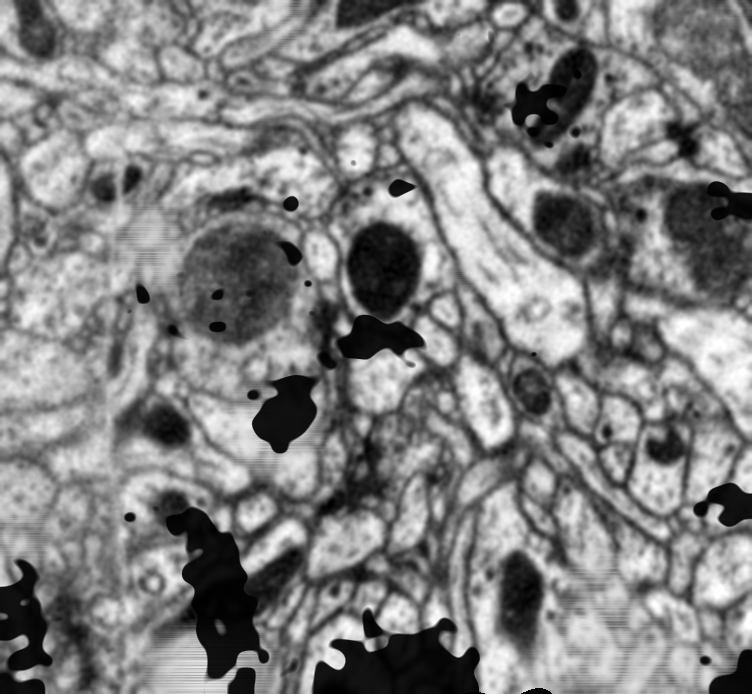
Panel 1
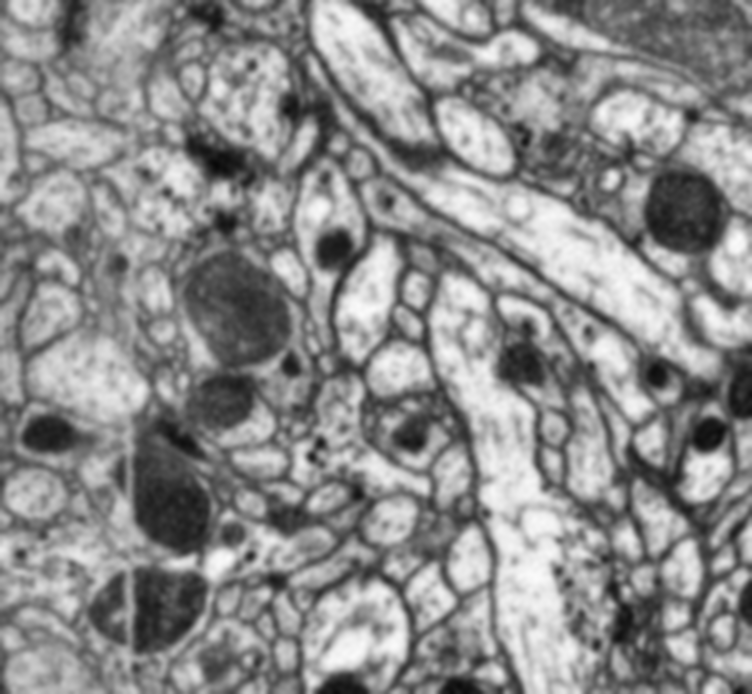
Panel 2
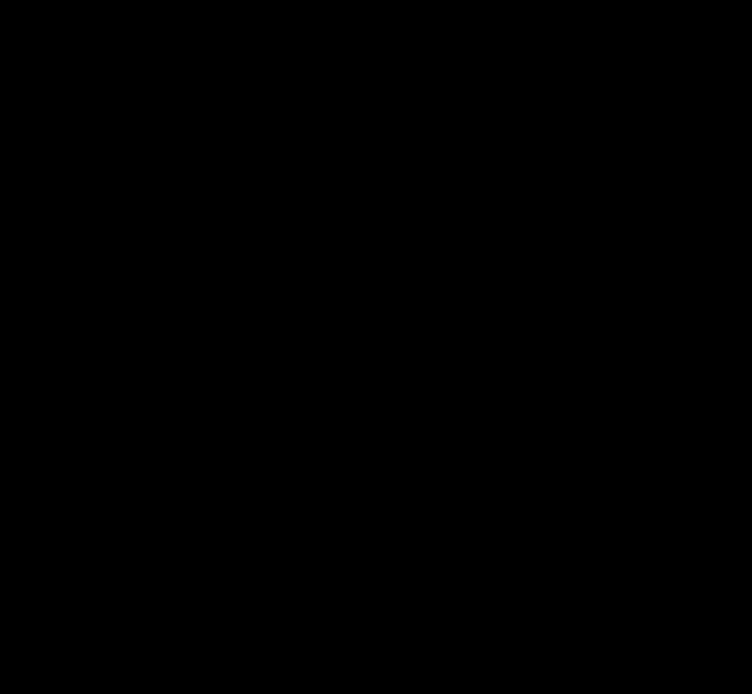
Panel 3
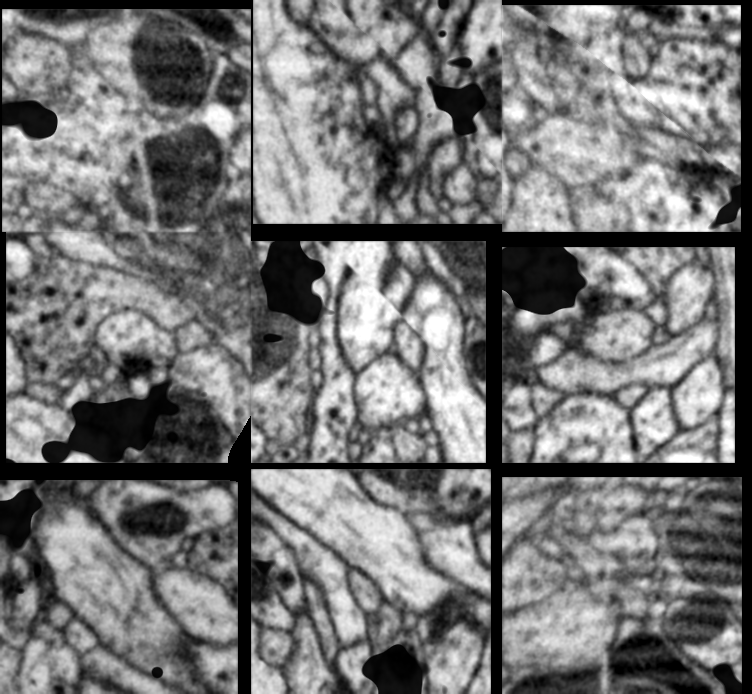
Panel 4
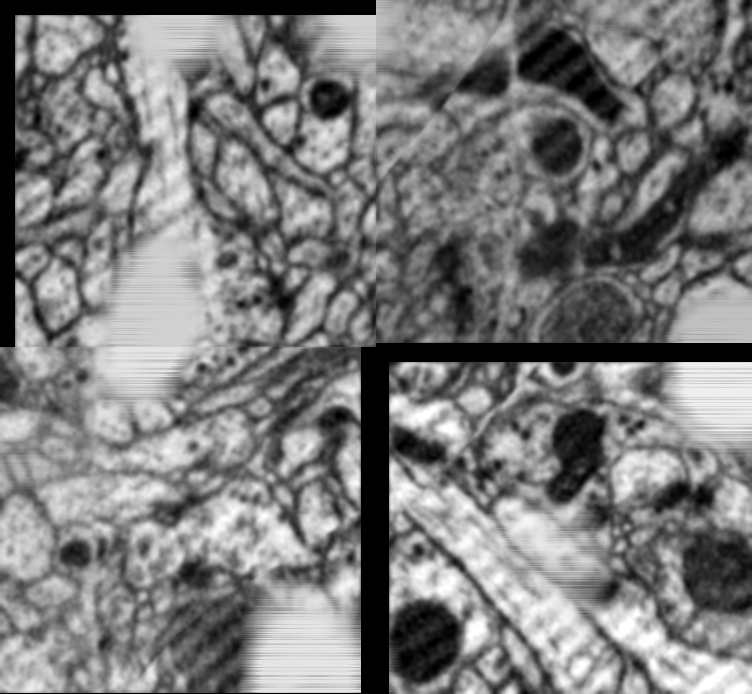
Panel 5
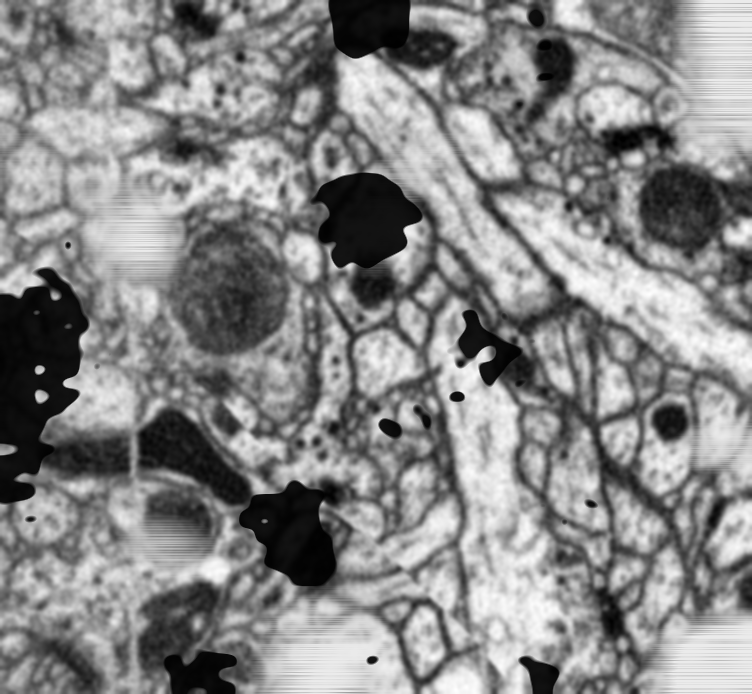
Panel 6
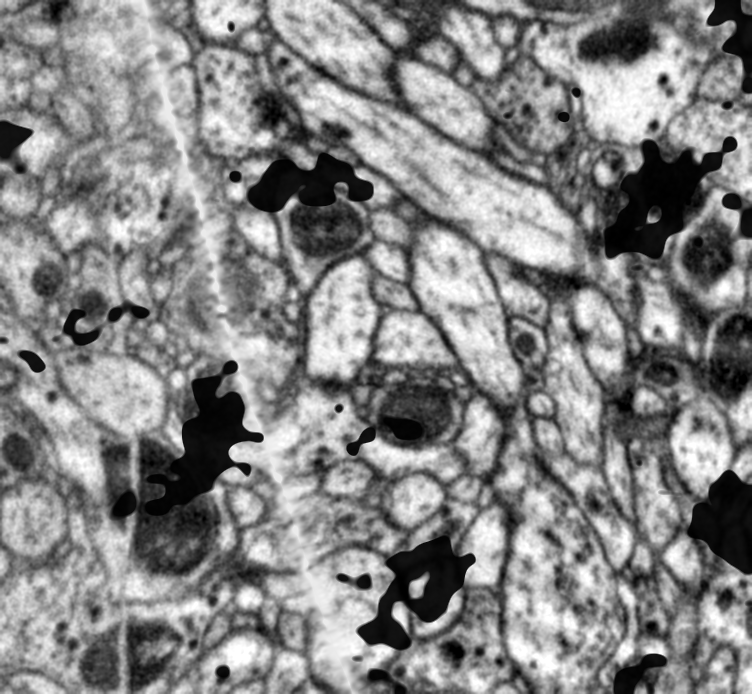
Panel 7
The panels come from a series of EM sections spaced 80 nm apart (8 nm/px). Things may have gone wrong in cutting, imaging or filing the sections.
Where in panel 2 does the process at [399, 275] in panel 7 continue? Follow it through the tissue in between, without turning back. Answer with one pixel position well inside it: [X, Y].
[418, 292]

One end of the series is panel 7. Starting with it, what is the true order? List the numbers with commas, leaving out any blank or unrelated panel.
7, 2, 4, 6, 5, 1

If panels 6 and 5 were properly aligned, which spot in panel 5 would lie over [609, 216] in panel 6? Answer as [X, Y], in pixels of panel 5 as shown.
[653, 585]

